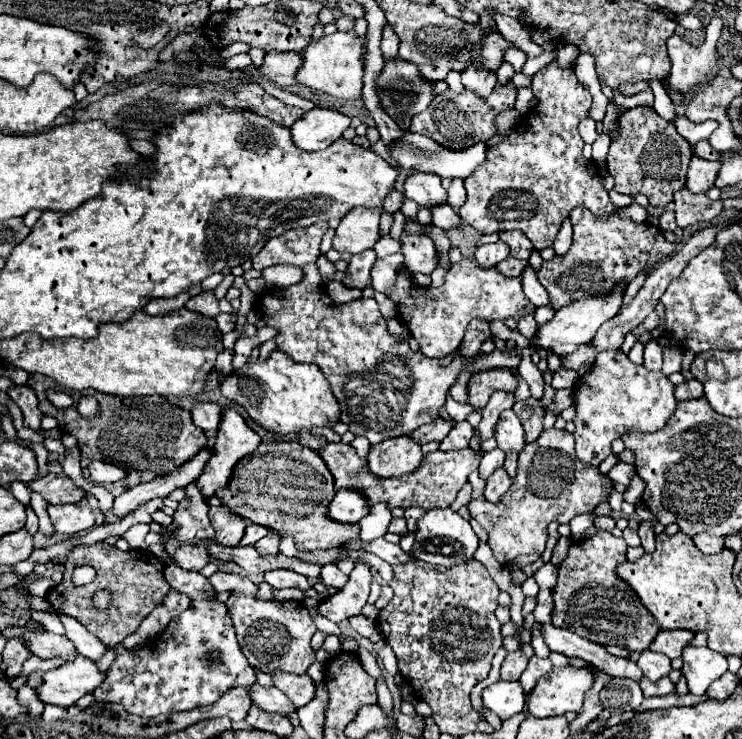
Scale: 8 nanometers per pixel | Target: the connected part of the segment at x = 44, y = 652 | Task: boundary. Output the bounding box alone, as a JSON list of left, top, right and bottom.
[3,628,79,660]

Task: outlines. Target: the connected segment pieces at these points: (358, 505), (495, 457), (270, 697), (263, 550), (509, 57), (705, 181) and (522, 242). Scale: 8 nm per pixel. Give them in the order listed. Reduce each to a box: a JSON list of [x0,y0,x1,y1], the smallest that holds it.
[[329,488,369,524],[479,448,505,478],[251,684,297,716],[255,534,279,554],[504,47,527,72],[687,156,719,192],[499,230,533,260]]

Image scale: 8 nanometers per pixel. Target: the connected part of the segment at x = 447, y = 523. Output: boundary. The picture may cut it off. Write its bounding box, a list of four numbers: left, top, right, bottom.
[411,508,479,568]

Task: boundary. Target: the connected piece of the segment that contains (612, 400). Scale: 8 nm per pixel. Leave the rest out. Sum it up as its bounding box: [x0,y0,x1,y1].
[575,352,677,466]

